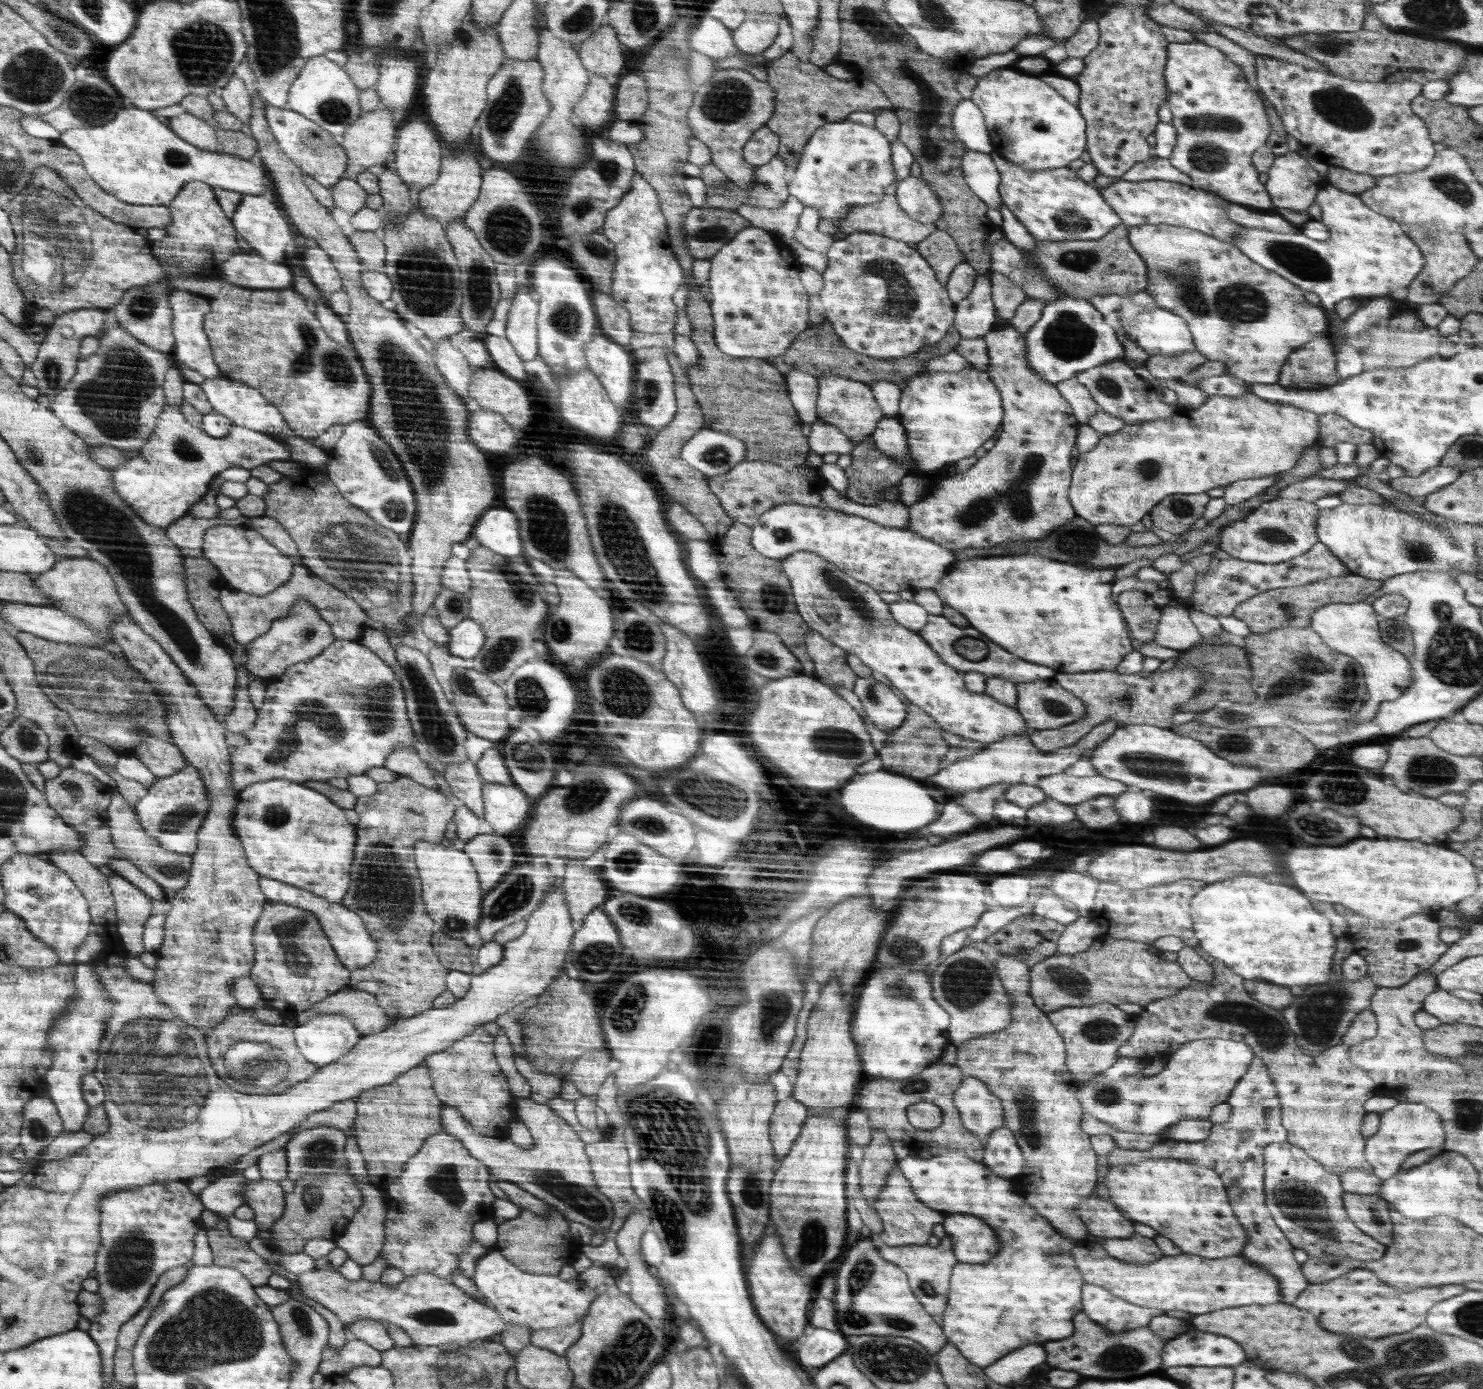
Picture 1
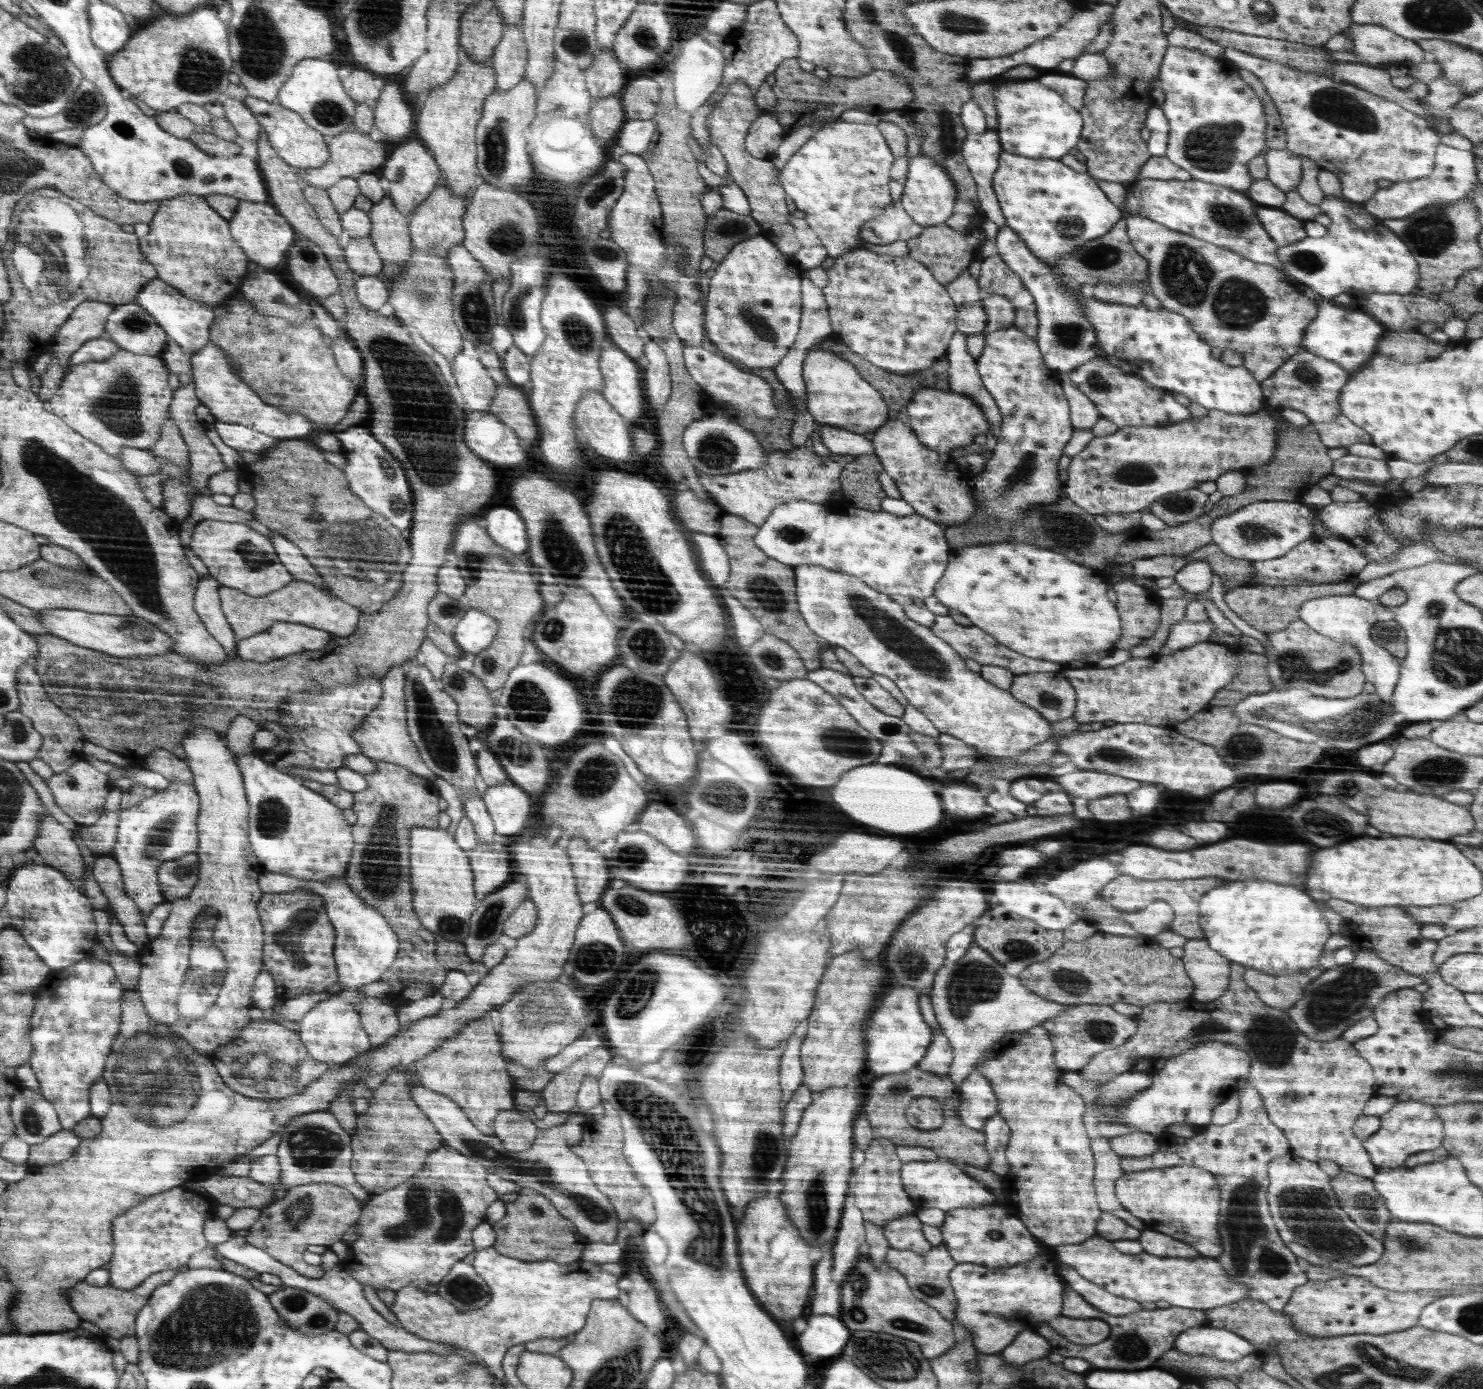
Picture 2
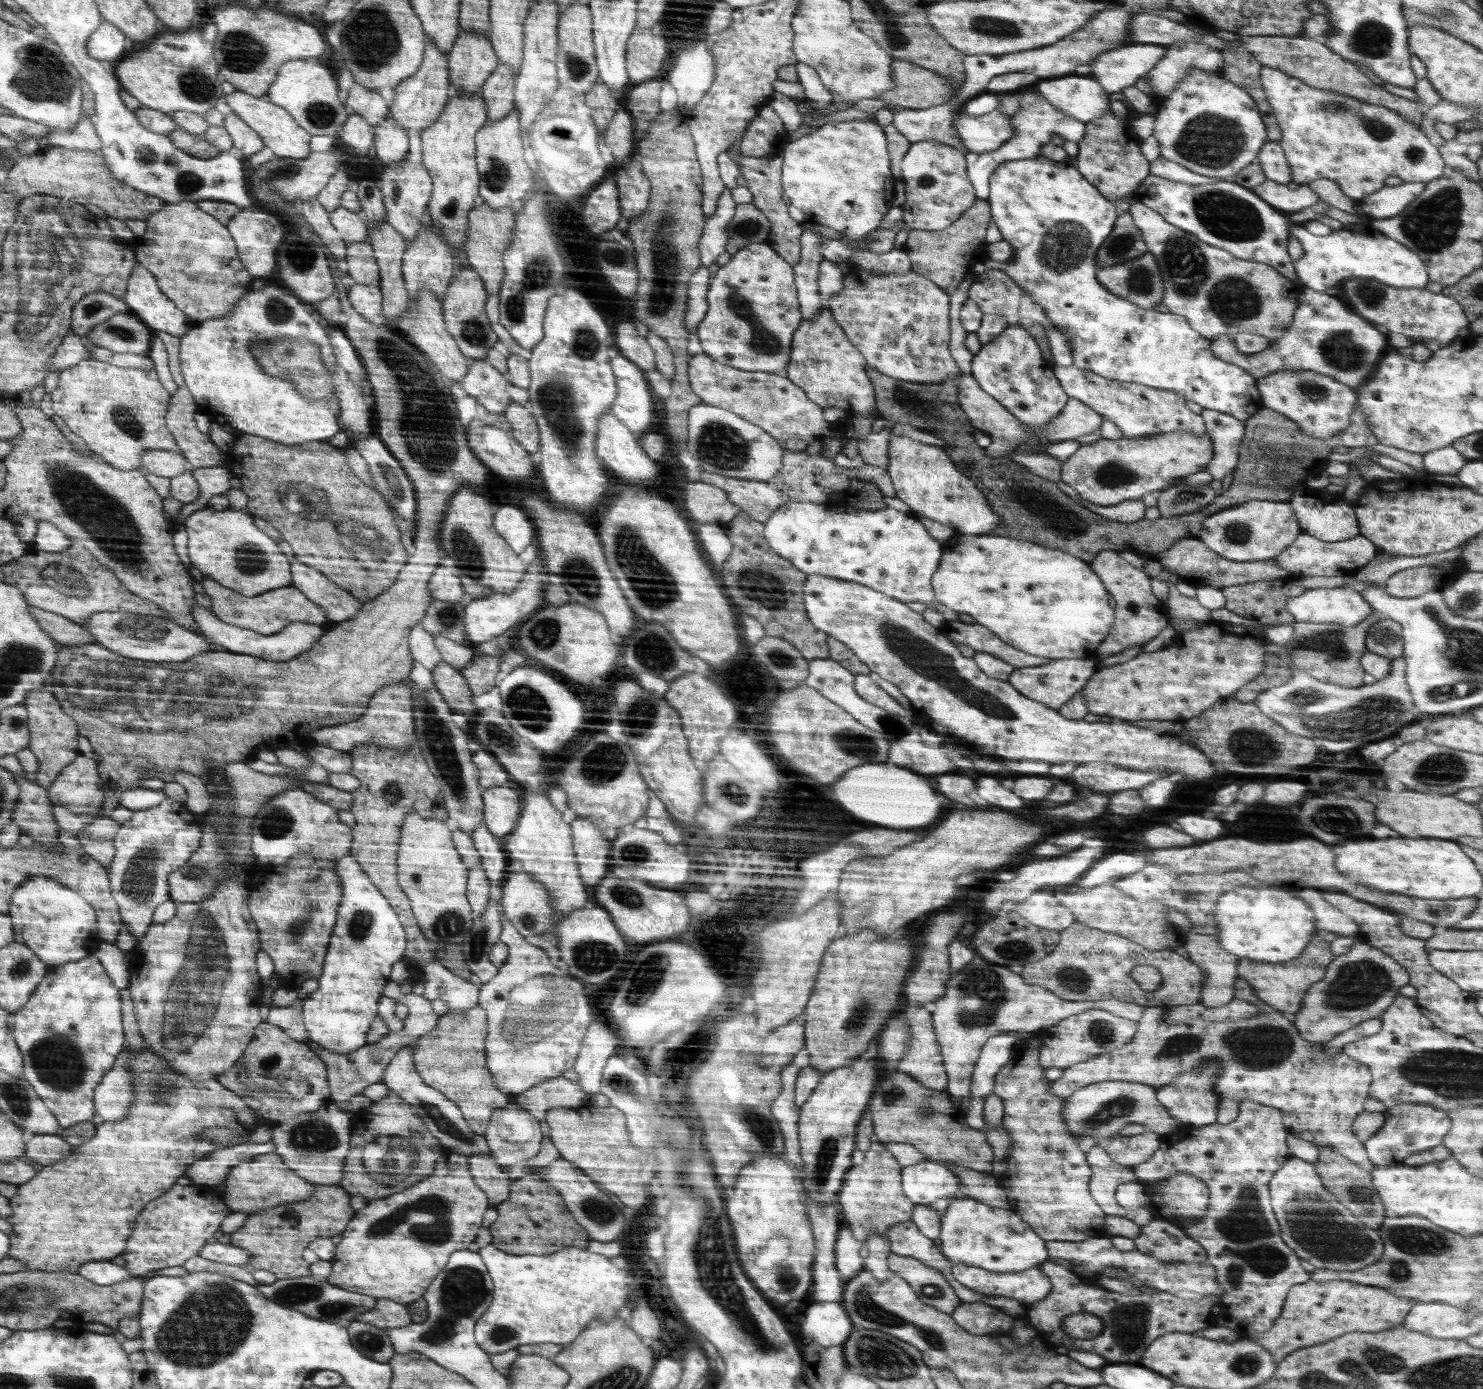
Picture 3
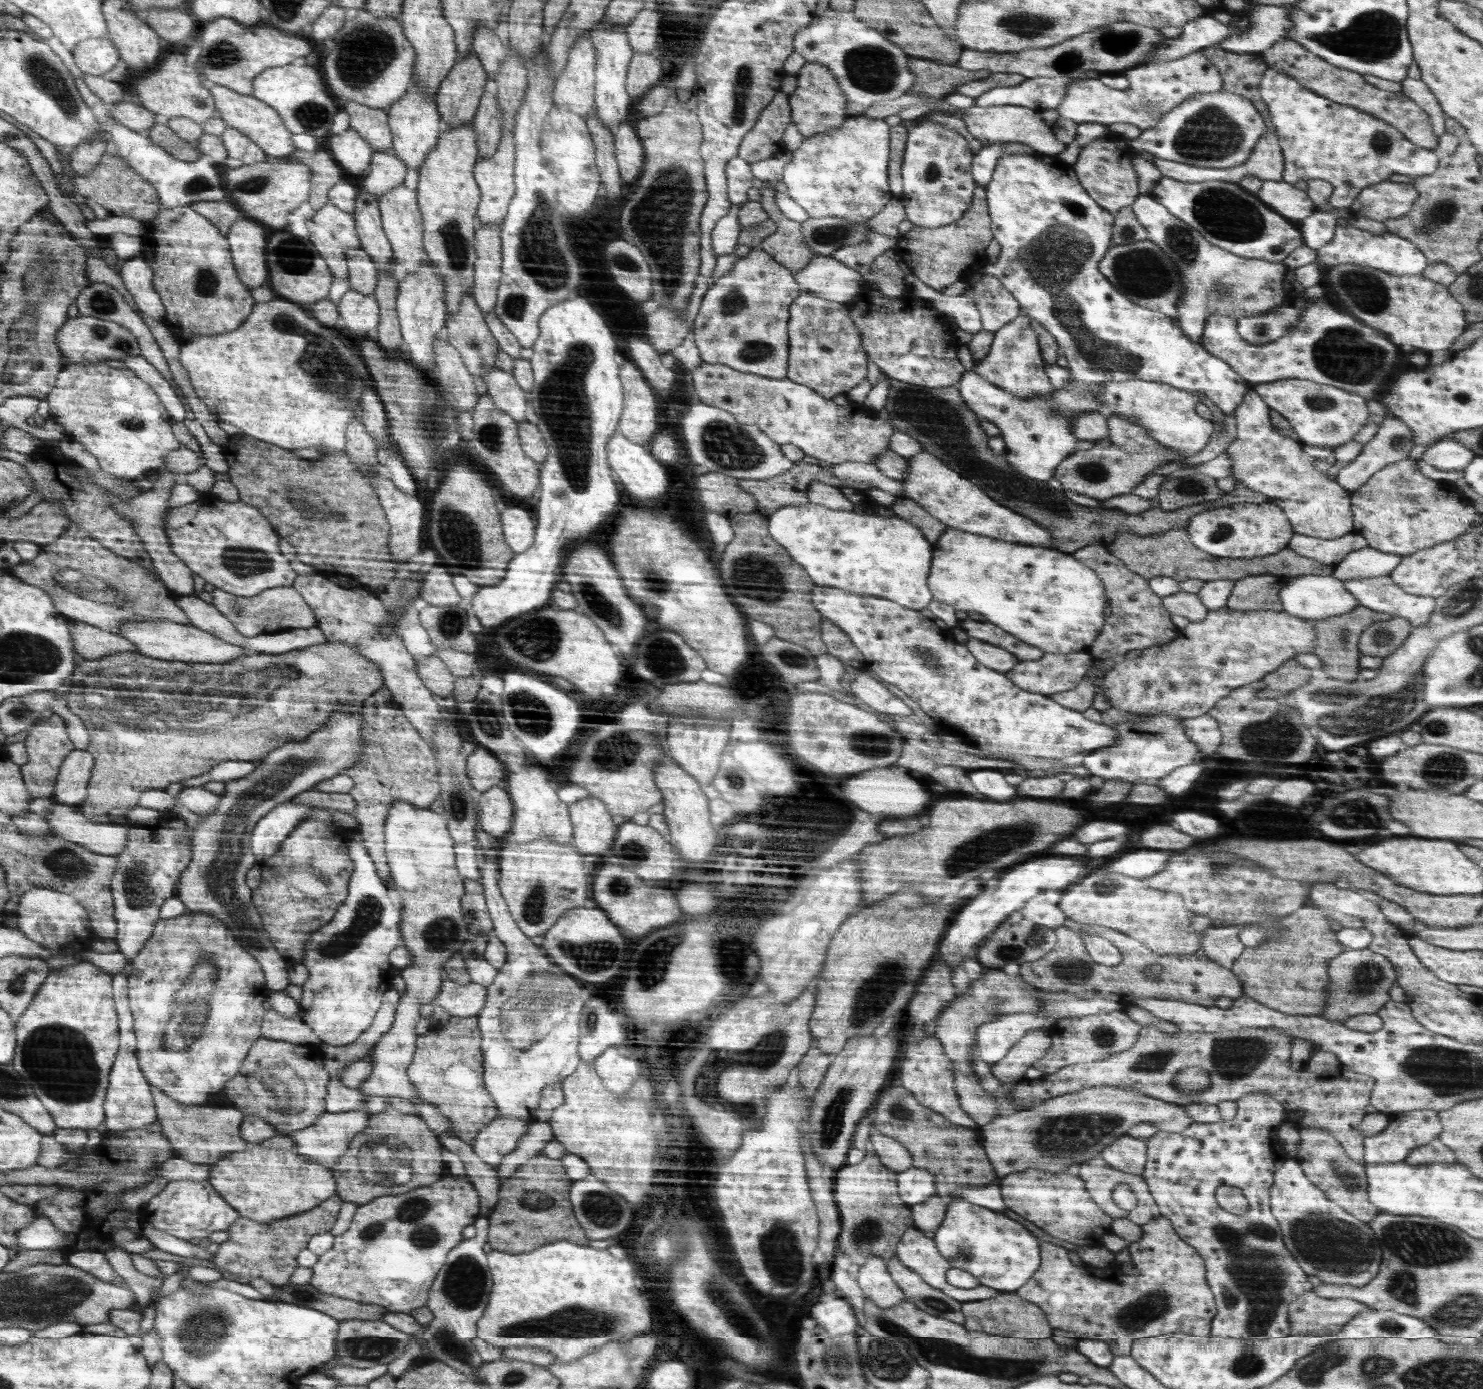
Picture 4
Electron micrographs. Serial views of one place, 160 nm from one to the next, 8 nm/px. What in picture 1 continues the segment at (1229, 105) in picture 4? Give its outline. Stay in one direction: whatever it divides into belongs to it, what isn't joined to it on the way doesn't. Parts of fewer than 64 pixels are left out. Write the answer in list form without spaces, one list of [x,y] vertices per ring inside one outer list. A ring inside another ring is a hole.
[[[1202,41],[1194,42],[1170,42],[1167,46],[1167,61],[1165,64],[1164,79],[1166,83],[1166,90],[1168,90],[1168,96],[1166,102],[1171,108],[1172,121],[1171,125],[1176,129],[1176,142],[1172,149],[1172,154],[1169,156],[1169,161],[1174,168],[1181,170],[1188,174],[1192,179],[1191,186],[1197,189],[1204,189],[1211,193],[1221,196],[1224,200],[1230,203],[1238,203],[1244,206],[1251,206],[1253,209],[1260,209],[1267,212],[1274,211],[1276,208],[1273,206],[1271,196],[1268,194],[1264,184],[1260,182],[1259,172],[1252,162],[1252,153],[1258,150],[1261,146],[1265,146],[1266,139],[1271,131],[1271,124],[1261,101],[1260,96],[1252,90],[1249,82],[1245,79],[1242,67],[1237,65],[1232,59],[1229,59],[1221,50],[1214,48],[1213,46],[1207,45]]]

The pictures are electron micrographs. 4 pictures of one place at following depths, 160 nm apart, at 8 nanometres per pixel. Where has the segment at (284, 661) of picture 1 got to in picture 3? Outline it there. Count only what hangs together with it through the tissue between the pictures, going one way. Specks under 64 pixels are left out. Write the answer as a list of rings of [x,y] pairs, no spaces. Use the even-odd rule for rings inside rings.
[[[196,605],[191,608],[192,618],[195,618],[195,627],[205,636],[212,644],[220,649],[230,652],[249,654],[258,658],[270,659],[272,661],[287,661],[291,658],[298,657],[299,654],[307,653],[319,642],[319,638],[327,630],[320,625],[310,623],[293,622],[280,632],[263,635],[244,627],[234,626],[232,623],[224,622],[216,616],[210,609],[204,606]]]

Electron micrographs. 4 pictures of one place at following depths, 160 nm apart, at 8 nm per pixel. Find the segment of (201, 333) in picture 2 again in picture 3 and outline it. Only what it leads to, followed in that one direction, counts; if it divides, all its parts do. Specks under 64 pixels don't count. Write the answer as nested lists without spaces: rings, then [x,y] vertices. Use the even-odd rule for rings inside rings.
[[[136,265],[127,284],[128,290],[122,301],[153,330],[184,338],[197,326],[160,291],[158,280],[145,266]]]

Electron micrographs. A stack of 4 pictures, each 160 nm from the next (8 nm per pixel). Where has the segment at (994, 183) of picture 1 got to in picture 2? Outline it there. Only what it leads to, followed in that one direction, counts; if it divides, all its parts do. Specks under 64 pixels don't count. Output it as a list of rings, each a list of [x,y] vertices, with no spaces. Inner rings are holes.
[[[986,129],[981,133],[967,133],[962,143],[962,154],[977,186],[980,208],[987,220],[999,227],[1005,225],[996,193],[992,188],[993,176],[998,170],[999,156],[1002,151],[996,129]]]

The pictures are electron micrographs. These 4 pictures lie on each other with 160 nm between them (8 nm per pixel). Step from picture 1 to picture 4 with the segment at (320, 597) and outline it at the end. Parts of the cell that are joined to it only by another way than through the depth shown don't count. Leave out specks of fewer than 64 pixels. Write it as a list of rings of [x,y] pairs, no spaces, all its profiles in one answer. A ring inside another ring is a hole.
[[[292,586],[269,588],[251,597],[236,596],[219,588],[212,591],[213,604],[234,623],[240,634],[256,636],[262,633],[278,633],[290,629],[304,629],[315,626],[316,618],[308,603]]]

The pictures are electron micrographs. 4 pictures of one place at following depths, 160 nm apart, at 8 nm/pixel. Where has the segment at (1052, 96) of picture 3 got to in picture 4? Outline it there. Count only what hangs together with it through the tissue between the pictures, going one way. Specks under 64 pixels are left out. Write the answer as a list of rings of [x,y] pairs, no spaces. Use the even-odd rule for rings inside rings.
[[[1196,51],[1190,56],[1186,55],[1186,58],[1180,57],[1180,60],[1172,59],[1172,62],[1162,61],[1162,64],[1148,64],[1148,66],[1132,68],[1132,70],[1128,70],[1125,78],[1129,82],[1129,87],[1126,90],[1110,88],[1098,79],[1074,80],[1067,86],[1062,102],[1055,109],[1060,116],[1076,123],[1100,123],[1108,126],[1114,124],[1114,122],[1128,122],[1128,124],[1134,124],[1134,126],[1144,131],[1154,128],[1164,114],[1182,104],[1187,98],[1195,96],[1195,94],[1216,92],[1223,86],[1218,68],[1201,51]]]

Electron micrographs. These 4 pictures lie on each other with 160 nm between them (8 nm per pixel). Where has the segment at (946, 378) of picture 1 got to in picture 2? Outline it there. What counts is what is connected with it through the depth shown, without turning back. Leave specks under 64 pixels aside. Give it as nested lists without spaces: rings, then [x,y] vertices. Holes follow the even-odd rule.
[[[919,388],[904,410],[902,419],[916,433],[919,441],[930,450],[950,455],[950,451],[960,446],[974,443],[978,434],[986,434],[990,430],[988,421],[980,408],[971,398],[956,394],[951,389]]]

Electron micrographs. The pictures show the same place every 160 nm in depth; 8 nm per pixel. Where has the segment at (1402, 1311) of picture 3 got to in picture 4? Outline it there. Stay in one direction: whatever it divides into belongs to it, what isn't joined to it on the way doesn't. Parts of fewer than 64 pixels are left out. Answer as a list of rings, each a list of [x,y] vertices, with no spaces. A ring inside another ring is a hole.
[[[1312,1290],[1290,1303],[1290,1334],[1335,1333],[1354,1315],[1374,1310],[1348,1298],[1319,1298]]]

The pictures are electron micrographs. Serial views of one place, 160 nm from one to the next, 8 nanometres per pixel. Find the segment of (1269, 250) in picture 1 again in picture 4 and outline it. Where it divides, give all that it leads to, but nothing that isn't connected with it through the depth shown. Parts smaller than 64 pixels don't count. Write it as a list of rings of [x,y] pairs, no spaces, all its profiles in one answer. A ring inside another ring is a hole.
[[[1350,223],[1346,226],[1337,224],[1332,240],[1317,250],[1318,256],[1314,262],[1310,263],[1310,266],[1306,264],[1293,269],[1294,280],[1304,289],[1320,284],[1322,278],[1326,276],[1328,267],[1339,264],[1356,262],[1356,264],[1383,270],[1388,274],[1396,274],[1396,276],[1416,276],[1416,274],[1420,276],[1428,263],[1424,253],[1413,242],[1390,232],[1375,235],[1367,230],[1356,228]]]

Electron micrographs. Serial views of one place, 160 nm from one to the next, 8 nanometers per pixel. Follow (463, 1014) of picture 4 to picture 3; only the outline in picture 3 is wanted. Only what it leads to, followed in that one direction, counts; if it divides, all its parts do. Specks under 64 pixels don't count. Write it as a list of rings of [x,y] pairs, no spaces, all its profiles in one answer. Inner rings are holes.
[[[438,960],[424,963],[421,970],[425,983],[424,997],[429,1001],[440,998],[450,1011],[470,1010],[479,1003],[480,986],[454,975]]]

